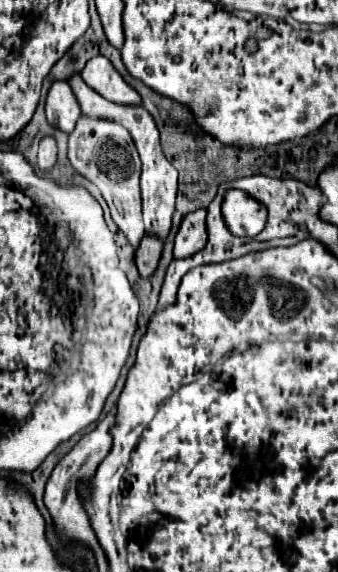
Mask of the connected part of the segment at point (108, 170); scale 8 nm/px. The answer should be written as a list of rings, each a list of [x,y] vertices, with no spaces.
[[[82,116],[74,132],[68,136],[68,158],[80,176],[88,178],[94,186],[100,188],[106,204],[110,206],[112,220],[126,234],[128,242],[140,244],[146,234],[140,220],[140,158],[128,132],[110,120],[88,120]]]

